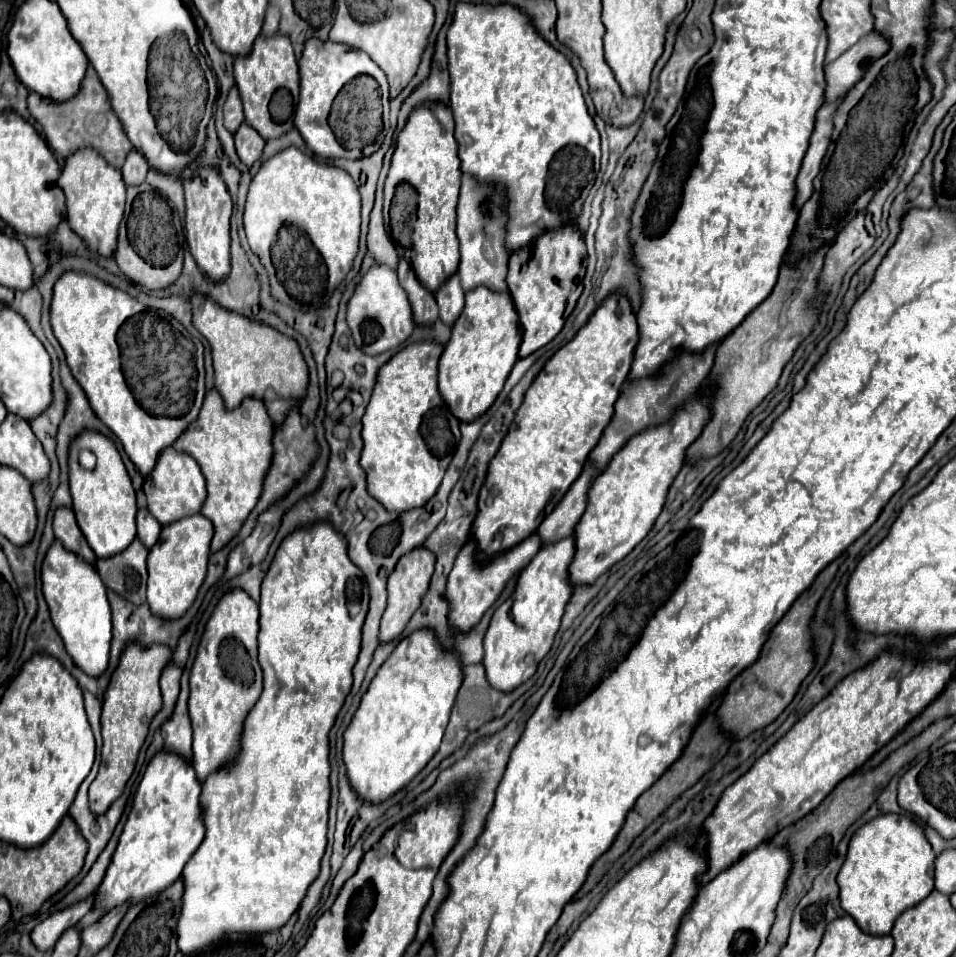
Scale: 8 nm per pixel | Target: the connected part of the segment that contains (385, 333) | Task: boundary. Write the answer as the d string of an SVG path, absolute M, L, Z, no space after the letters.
M374 265L362 277L352 299L348 301L346 321L348 321L348 327L356 341L356 347L368 355L380 355L388 349L394 349L412 335L412 331L414 331L412 309L410 309L408 297L404 295L404 289L398 283L394 269L390 269L386 265Z

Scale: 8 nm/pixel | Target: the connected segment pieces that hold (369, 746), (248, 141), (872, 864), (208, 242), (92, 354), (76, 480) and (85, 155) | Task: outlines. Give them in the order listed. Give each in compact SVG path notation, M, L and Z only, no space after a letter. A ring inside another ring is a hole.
M414 633L404 637L388 661L380 667L378 675L372 679L366 695L360 701L358 711L352 717L352 723L344 731L344 765L346 777L350 781L352 791L372 805L382 803L402 791L436 755L440 749L446 725L450 721L450 709L454 705L456 693L462 681L462 667L454 653L448 653L432 641L432 633Z
M250 125L240 127L240 129L236 131L234 139L236 139L238 157L240 157L240 161L242 161L246 167L252 167L256 161L260 161L266 141L264 141Z
M880 815L862 825L850 839L846 861L838 873L840 905L868 935L888 935L894 921L934 891L932 845L906 815Z
M202 169L198 175L184 181L186 191L186 241L188 249L200 267L200 271L212 281L222 283L232 269L230 257L230 215L232 215L232 199L230 193L220 179L218 171Z
M64 273L54 287L50 319L54 335L66 353L68 367L84 389L94 413L120 439L124 451L128 453L140 475L148 477L156 467L160 453L170 447L196 419L196 411L190 411L184 417L152 417L136 403L134 395L130 393L120 367L116 333L124 325L124 321L142 311L146 311L142 303L120 289L108 287L96 277L84 273Z
M86 433L84 437L78 437L76 443L72 443L70 449L70 491L74 499L74 513L76 521L92 547L92 551L102 557L112 557L116 553L122 553L128 549L128 545L136 539L136 495L132 489L132 481L128 477L128 471L122 463L122 457L116 449L116 445L108 437L100 437L100 433ZM82 449L88 449L96 455L98 463L92 471L82 469L78 463L78 453Z
M84 149L66 159L58 185L66 195L68 223L72 231L86 241L90 251L102 257L114 257L118 247L118 227L124 219L126 201L126 187L120 171L112 169L112 165L108 165L94 149Z

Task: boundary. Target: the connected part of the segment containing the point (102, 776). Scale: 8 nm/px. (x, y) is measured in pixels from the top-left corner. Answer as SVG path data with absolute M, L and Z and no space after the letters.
M152 645L152 649L128 649L110 679L102 703L102 765L98 777L90 785L90 811L94 815L104 815L106 809L122 795L136 767L136 759L148 737L150 723L154 715L162 709L160 675L170 661L172 651L160 645Z

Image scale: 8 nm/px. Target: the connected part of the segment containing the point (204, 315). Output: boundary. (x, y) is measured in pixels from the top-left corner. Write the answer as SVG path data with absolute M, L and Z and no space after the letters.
M192 295L190 303L192 303L192 325L208 339L208 343L212 347L214 371L216 371L216 391L222 395L226 409L228 411L236 409L246 397L262 399L274 425L282 425L284 419L288 417L288 413L304 399L304 395L308 391L308 365L298 349L298 343L294 339L274 331L272 327L268 327L264 323L256 323L238 313L230 313L230 311L222 309L220 305L216 305L214 301L204 299L202 295Z

